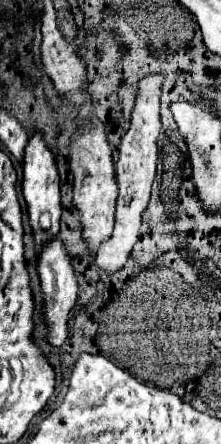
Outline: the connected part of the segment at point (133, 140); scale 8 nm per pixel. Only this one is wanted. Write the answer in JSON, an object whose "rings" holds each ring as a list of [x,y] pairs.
{"rings":[[[148,75],[140,81],[140,95],[136,99],[136,107],[132,113],[130,129],[124,135],[118,151],[120,159],[116,163],[120,193],[118,193],[118,207],[116,207],[116,223],[112,235],[100,245],[94,261],[100,271],[116,273],[120,271],[132,255],[132,247],[136,245],[142,229],[142,213],[150,201],[150,189],[156,177],[156,161],[158,161],[158,133],[160,133],[160,85],[162,75]]]}

